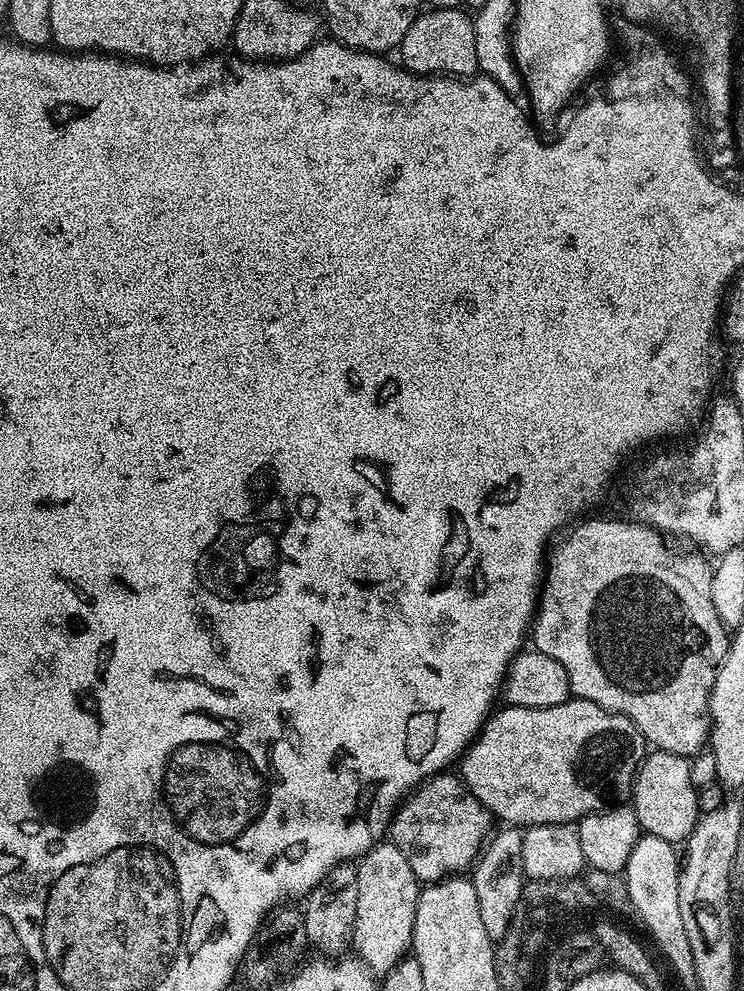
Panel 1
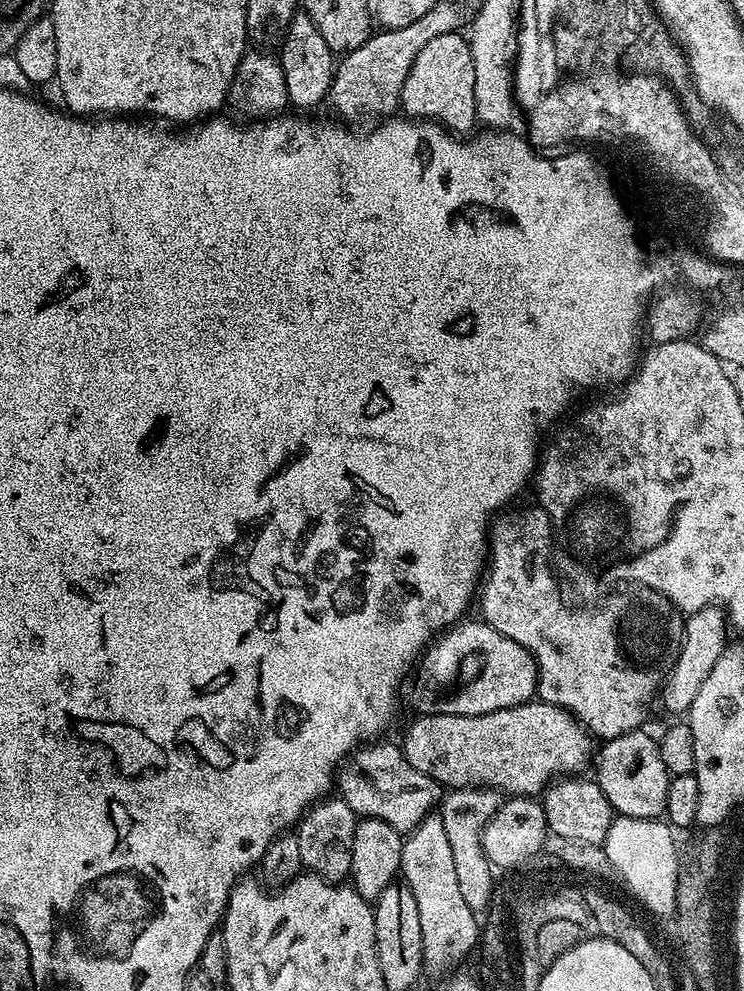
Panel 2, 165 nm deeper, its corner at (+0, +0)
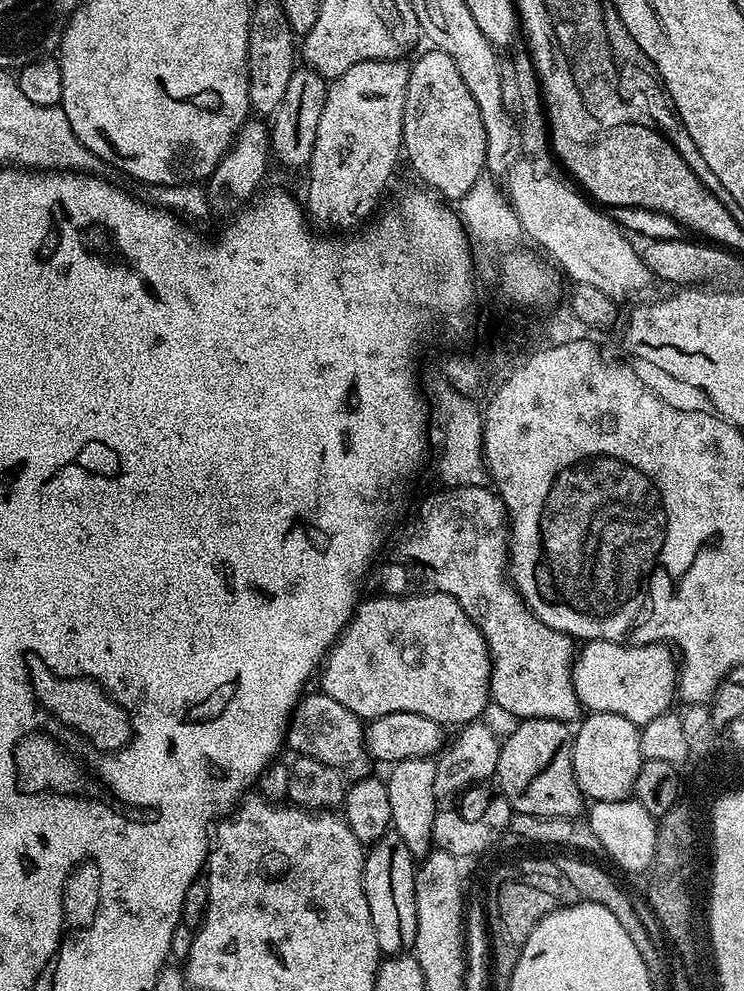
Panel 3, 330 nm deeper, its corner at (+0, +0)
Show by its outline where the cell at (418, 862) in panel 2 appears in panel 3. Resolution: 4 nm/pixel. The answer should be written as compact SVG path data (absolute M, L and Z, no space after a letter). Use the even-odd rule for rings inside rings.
M427 756L406 758L391 765L387 772L386 783L390 794L390 810L392 811L391 831L398 833L402 842L406 842L413 857L423 858L434 848L432 831L434 830L434 818L438 811L438 797L434 790L436 761Z

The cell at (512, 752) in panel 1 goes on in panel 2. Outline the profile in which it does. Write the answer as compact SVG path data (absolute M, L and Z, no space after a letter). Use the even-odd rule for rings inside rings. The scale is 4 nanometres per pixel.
M529 702L506 710L494 710L494 714L477 716L442 716L420 714L404 732L402 751L406 762L416 770L434 778L445 789L479 786L494 788L509 797L539 797L554 778L572 778L589 771L594 760L593 737L577 717L557 704Z

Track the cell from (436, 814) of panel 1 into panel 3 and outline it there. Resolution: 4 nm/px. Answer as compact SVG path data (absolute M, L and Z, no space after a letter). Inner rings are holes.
M323 691L305 695L296 705L292 719L288 721L287 747L293 748L296 756L313 756L318 762L338 769L345 777L353 781L373 775L373 761L364 745L365 721L355 716L342 702L324 695Z

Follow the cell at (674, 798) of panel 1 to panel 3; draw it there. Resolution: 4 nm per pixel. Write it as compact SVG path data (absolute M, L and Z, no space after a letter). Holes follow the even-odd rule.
M593 712L579 721L572 737L574 778L589 801L629 799L636 791L638 772L644 764L640 749L640 728L622 714Z

